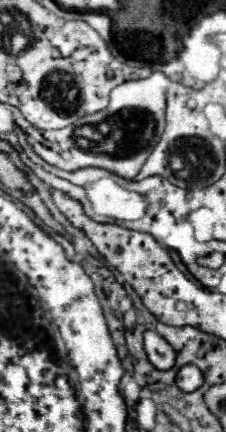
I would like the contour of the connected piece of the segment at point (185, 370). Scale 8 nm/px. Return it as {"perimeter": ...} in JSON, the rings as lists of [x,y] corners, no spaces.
{"perimeter":[[[192,364],[182,366],[182,368],[178,370],[178,374],[176,374],[176,386],[178,386],[180,390],[184,390],[184,392],[194,392],[194,390],[198,390],[198,388],[202,386],[202,382],[204,382],[204,378],[202,378],[200,370],[198,370],[196,366],[192,366]]]}

